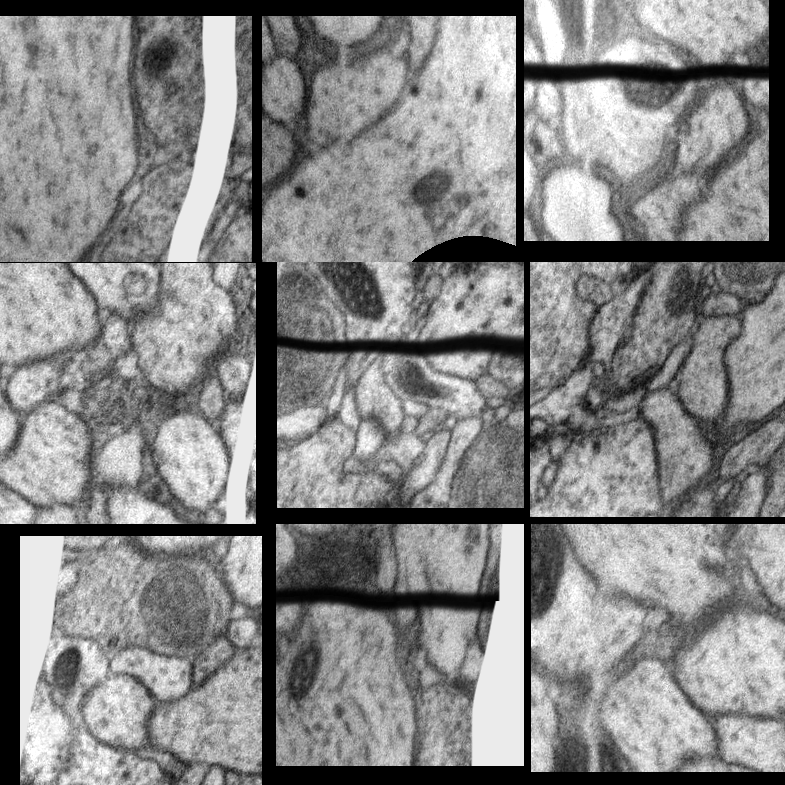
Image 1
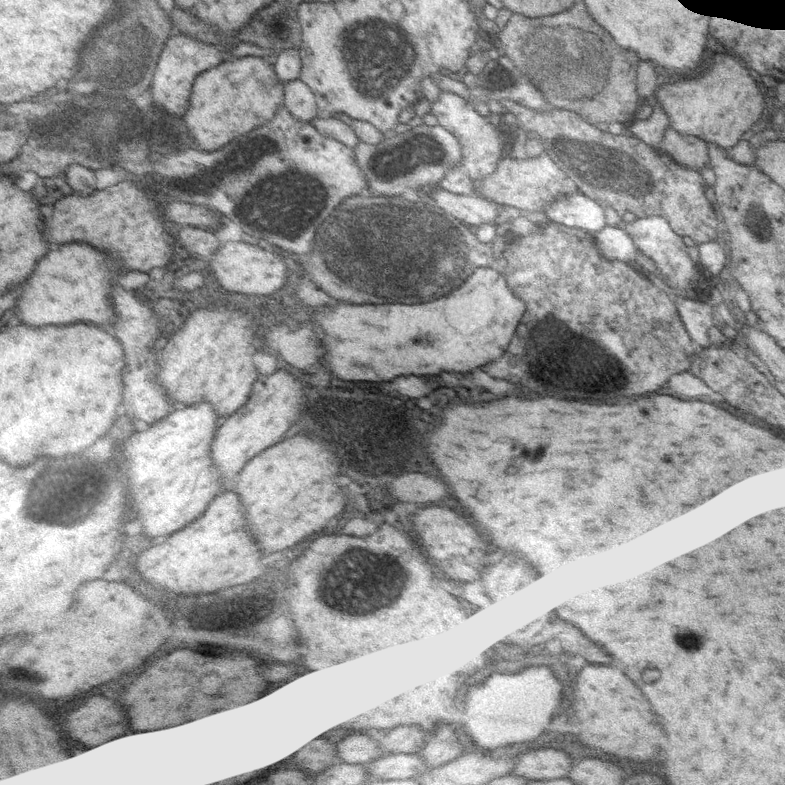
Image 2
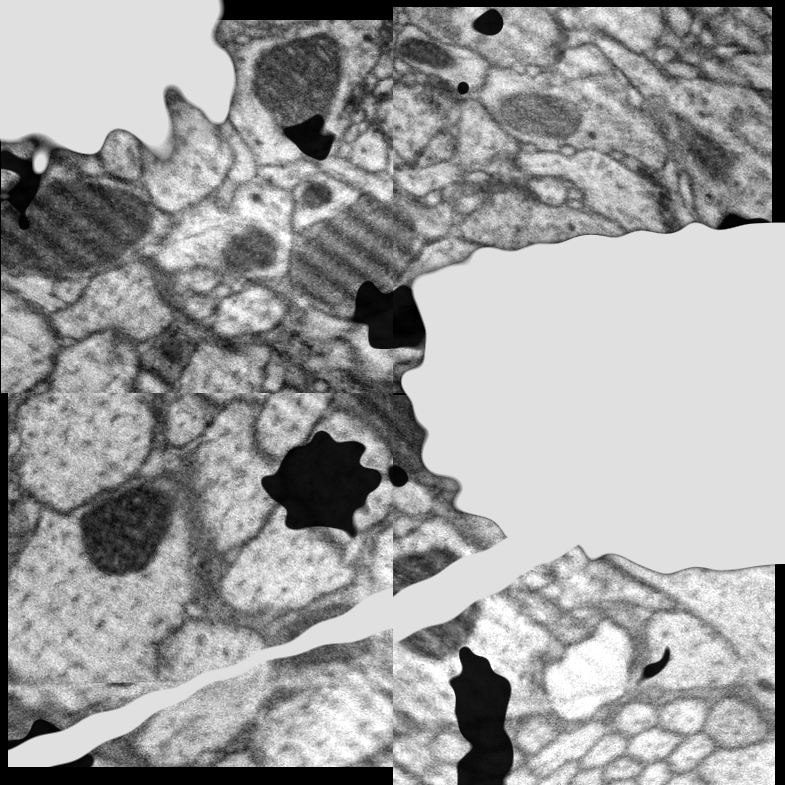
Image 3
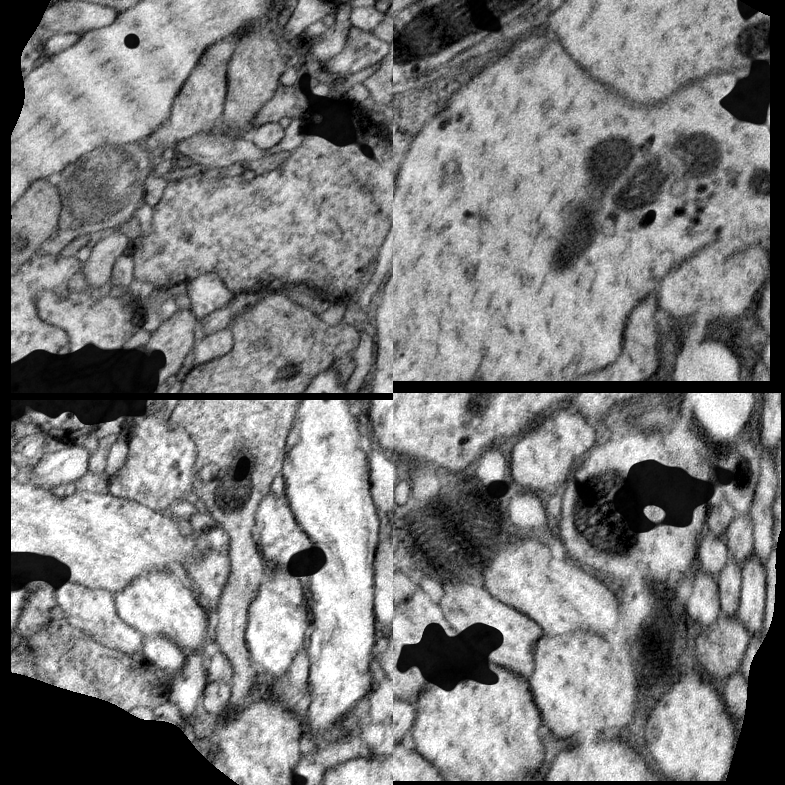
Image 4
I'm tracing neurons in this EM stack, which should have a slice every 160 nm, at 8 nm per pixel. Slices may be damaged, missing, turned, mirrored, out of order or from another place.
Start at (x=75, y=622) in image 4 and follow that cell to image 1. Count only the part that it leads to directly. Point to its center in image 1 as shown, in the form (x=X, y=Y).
(x=171, y=679)

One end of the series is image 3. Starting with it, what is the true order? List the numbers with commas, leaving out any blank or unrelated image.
3, 2, 1, 4

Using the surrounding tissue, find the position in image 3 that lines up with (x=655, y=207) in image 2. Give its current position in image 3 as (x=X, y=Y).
(x=586, y=138)

